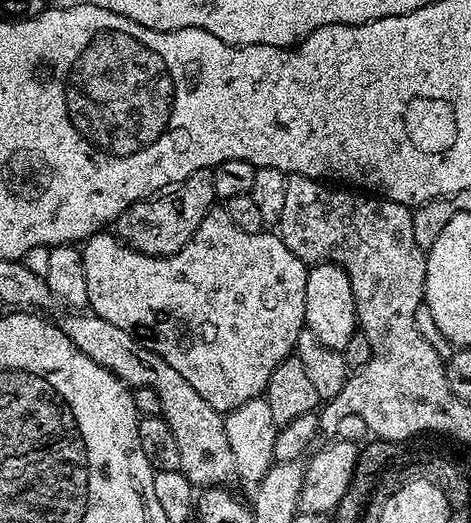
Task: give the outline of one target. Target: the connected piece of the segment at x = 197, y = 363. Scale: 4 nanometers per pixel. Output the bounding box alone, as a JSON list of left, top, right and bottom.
[82,206,309,414]

